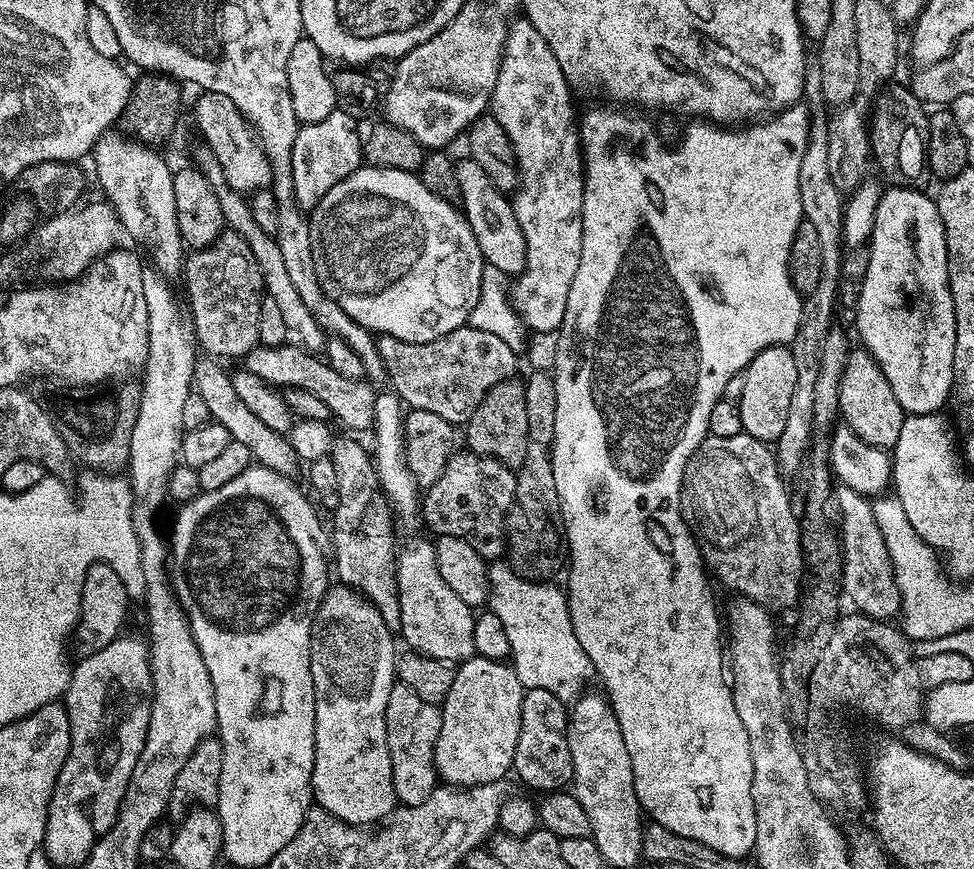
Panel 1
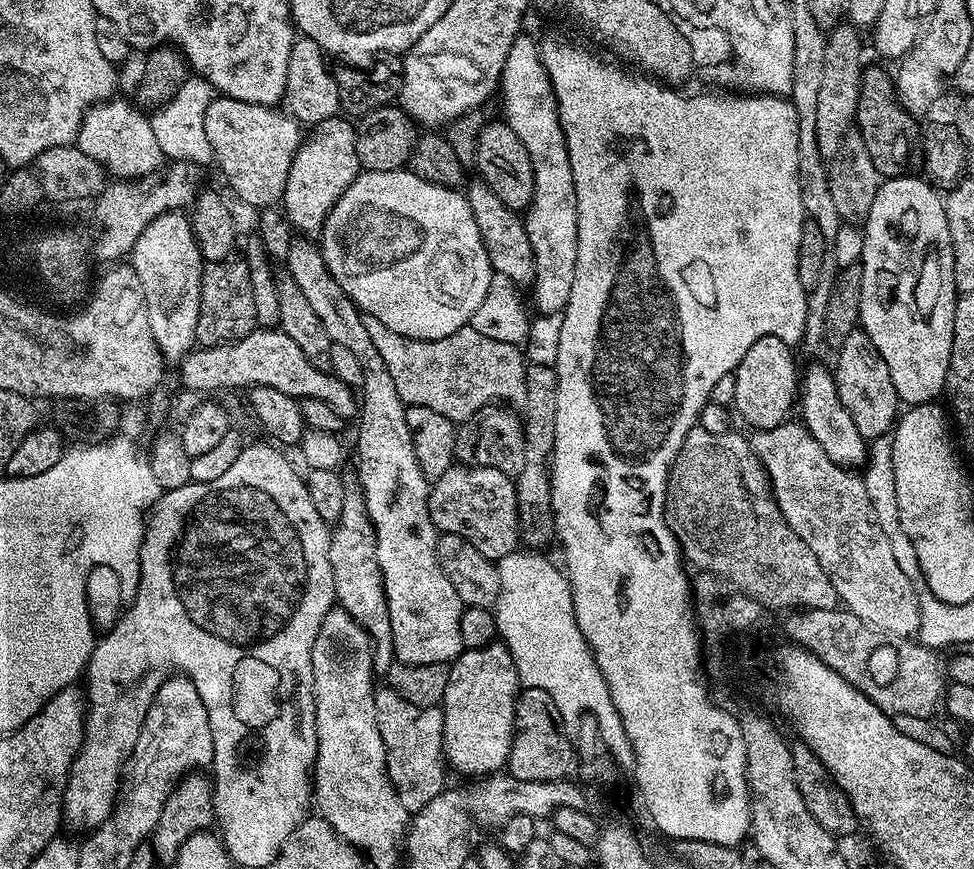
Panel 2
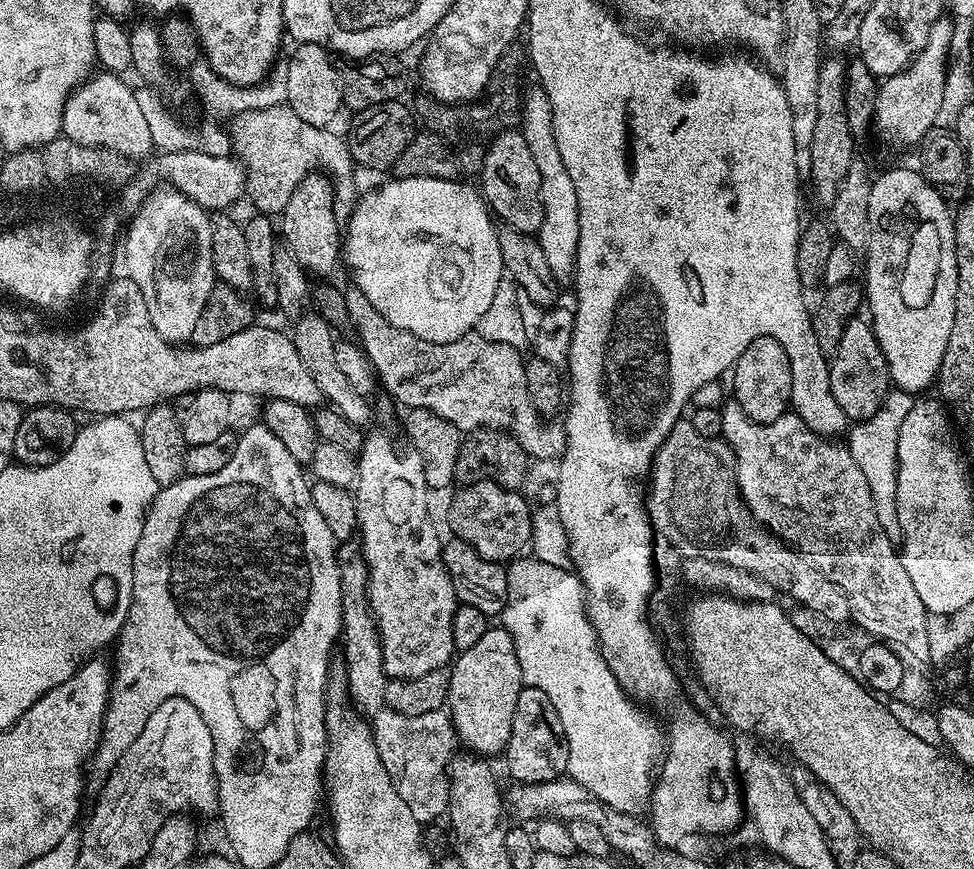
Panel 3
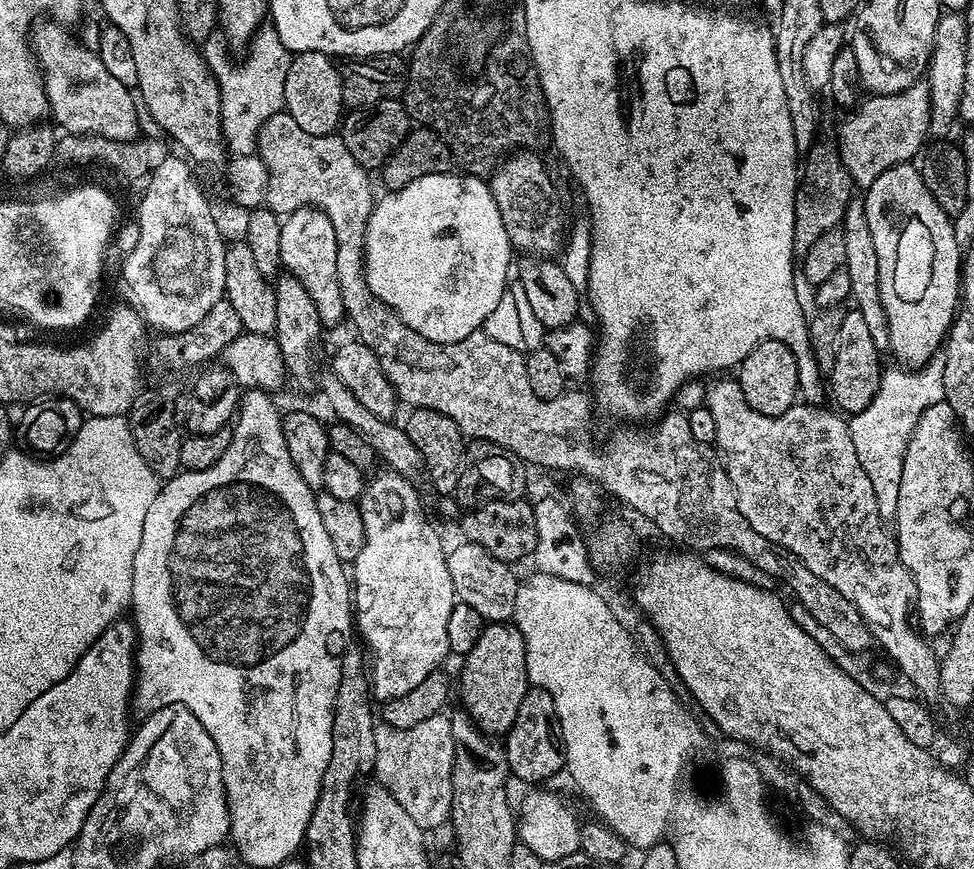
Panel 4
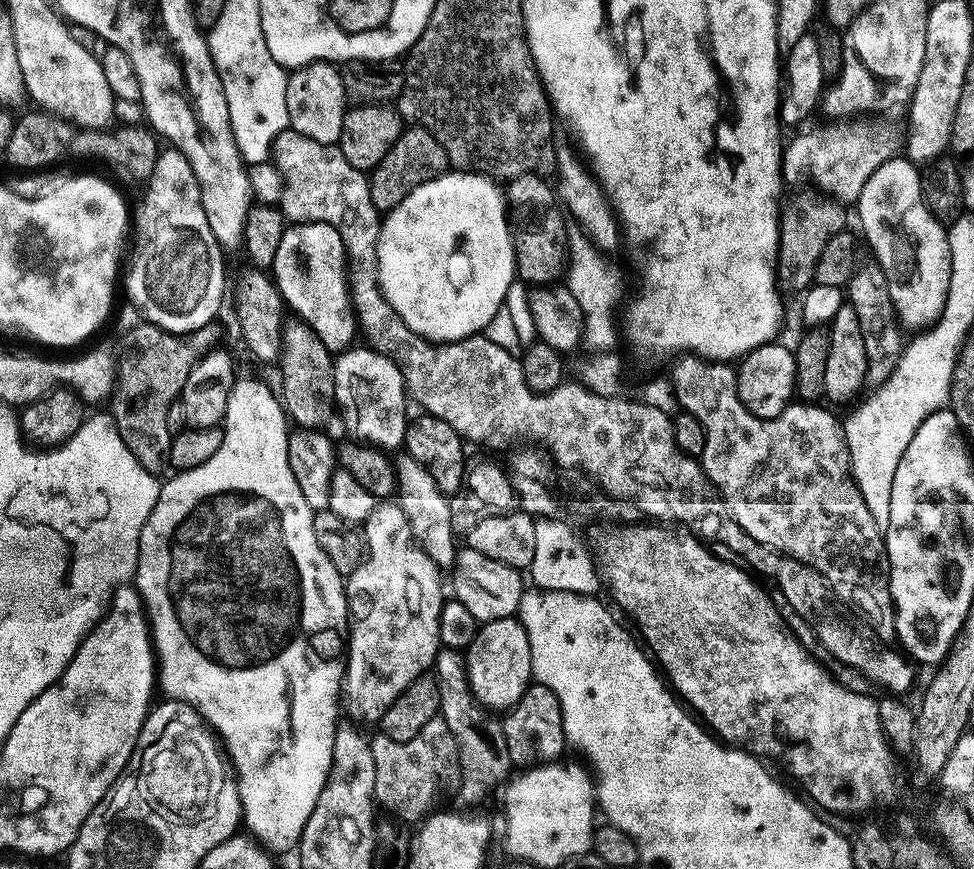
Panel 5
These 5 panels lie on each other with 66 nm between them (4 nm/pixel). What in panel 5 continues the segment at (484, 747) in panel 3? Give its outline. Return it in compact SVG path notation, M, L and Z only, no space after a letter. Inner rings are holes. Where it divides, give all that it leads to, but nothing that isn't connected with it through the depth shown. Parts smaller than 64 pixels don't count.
M516 616L483 621L474 642L466 650L464 666L477 702L493 713L507 713L519 702L528 685L533 683L530 638L524 623Z

